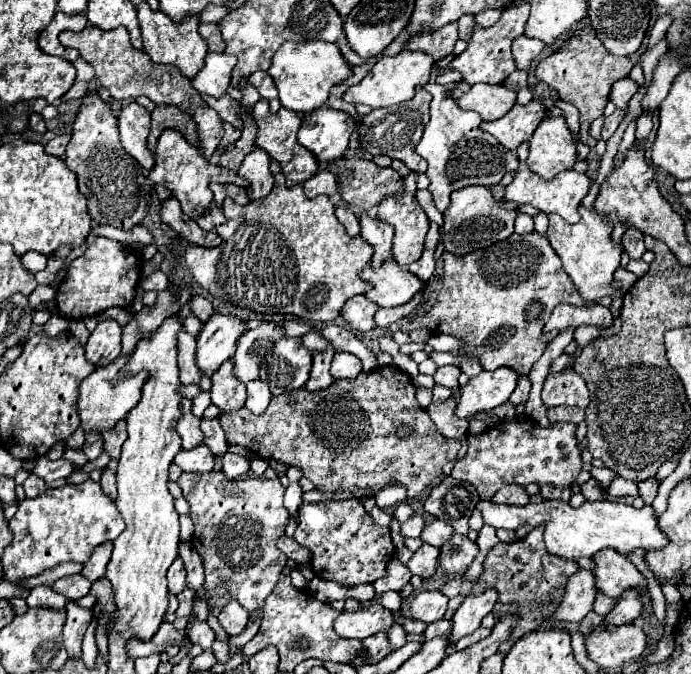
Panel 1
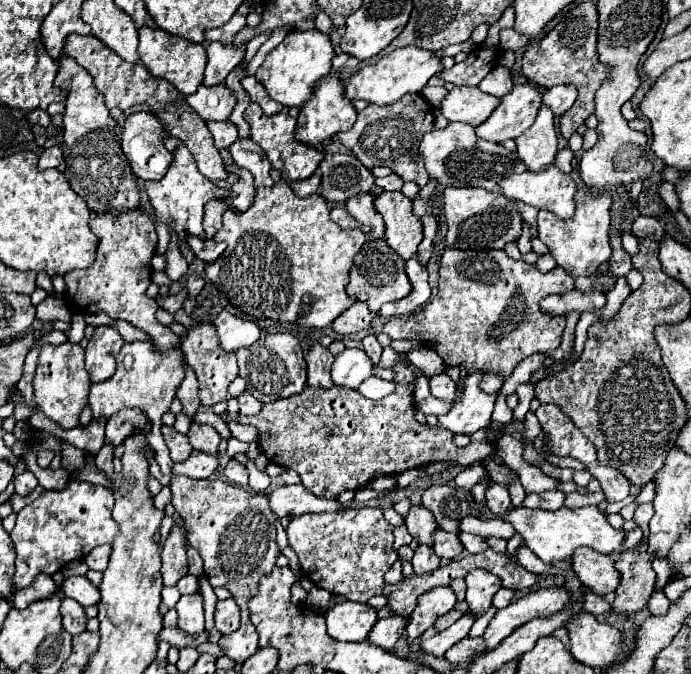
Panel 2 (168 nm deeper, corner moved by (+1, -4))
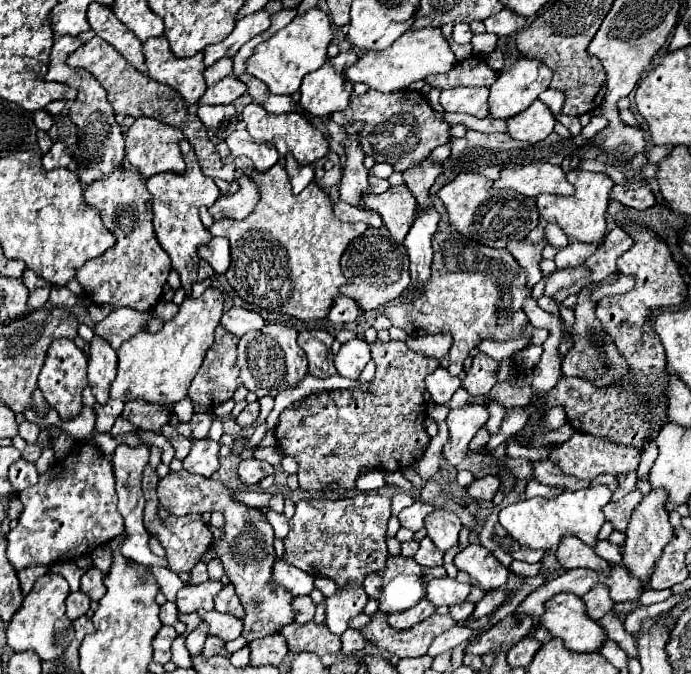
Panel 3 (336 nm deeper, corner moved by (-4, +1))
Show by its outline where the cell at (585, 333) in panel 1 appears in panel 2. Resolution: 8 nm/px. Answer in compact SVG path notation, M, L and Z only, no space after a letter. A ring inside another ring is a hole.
M580 188L574 200L576 200L576 212L572 220L560 220L556 214L548 210L538 212L538 238L550 248L550 254L556 260L556 264L568 270L572 278L594 274L598 266L610 258L608 228L610 228L612 196L608 194L608 190L596 192L596 190Z

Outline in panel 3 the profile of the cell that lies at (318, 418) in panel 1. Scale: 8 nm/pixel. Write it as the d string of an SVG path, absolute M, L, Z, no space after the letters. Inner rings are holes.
M377 341L371 345L371 358L376 372L373 379L373 393L363 393L361 389L337 389L311 393L309 397L293 403L279 415L275 427L277 447L283 455L289 455L297 461L299 487L303 491L349 491L355 489L355 481L361 475L361 469L371 467L379 471L403 471L419 461L431 443L431 437L423 425L427 417L427 403L423 399L425 377L439 367L439 361L433 357L423 357L407 349L403 341Z

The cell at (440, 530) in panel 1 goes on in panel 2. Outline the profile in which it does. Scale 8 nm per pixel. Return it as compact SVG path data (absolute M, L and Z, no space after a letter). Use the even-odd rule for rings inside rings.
M412 506L404 518L404 524L412 534L412 538L418 540L418 544L434 542L432 534L438 528L438 524L434 514L430 514L430 510L426 510L424 506Z

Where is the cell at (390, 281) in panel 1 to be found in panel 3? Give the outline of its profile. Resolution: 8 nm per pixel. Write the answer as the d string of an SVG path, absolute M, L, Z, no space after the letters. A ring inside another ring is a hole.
M369 227L363 235L353 239L341 257L343 275L347 283L343 285L341 293L355 299L361 309L379 309L381 305L397 299L409 287L409 261L407 249L401 243L391 241L387 229Z

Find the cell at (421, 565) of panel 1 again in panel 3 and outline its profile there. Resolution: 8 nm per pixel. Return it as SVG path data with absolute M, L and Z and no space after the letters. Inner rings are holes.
M423 537L419 543L419 551L413 557L419 565L423 567L437 567L443 565L443 553L439 553L439 549L435 549L435 545L431 543L429 537Z

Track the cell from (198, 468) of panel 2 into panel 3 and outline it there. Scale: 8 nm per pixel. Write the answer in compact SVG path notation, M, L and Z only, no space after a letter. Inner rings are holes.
M211 439L193 441L191 453L185 457L183 467L189 473L211 477L219 469L219 443Z

